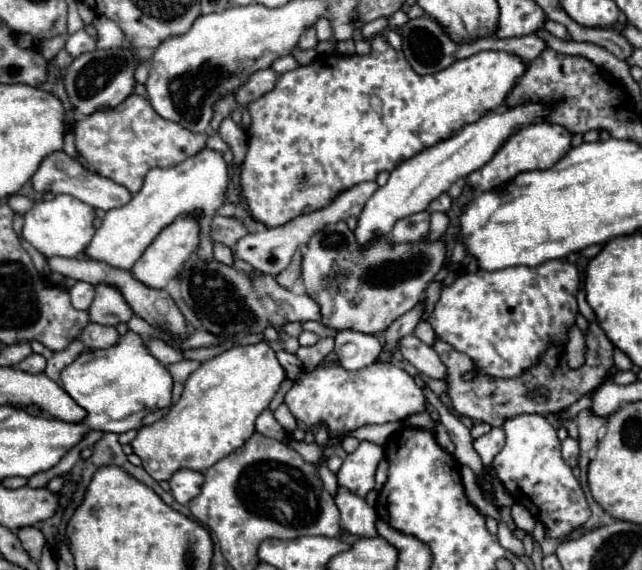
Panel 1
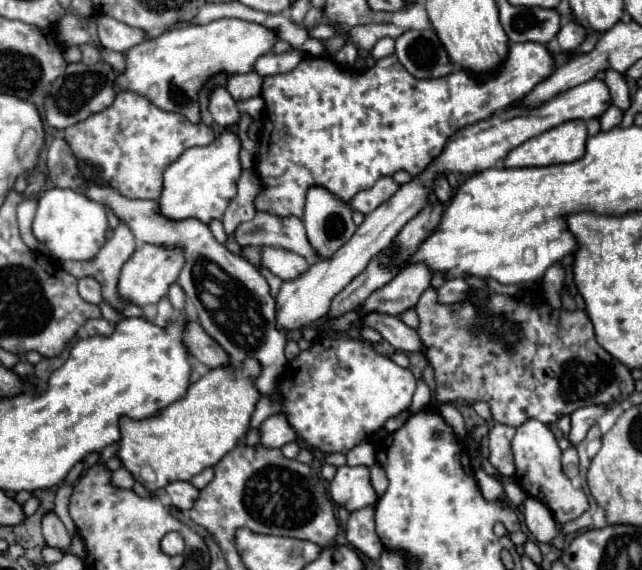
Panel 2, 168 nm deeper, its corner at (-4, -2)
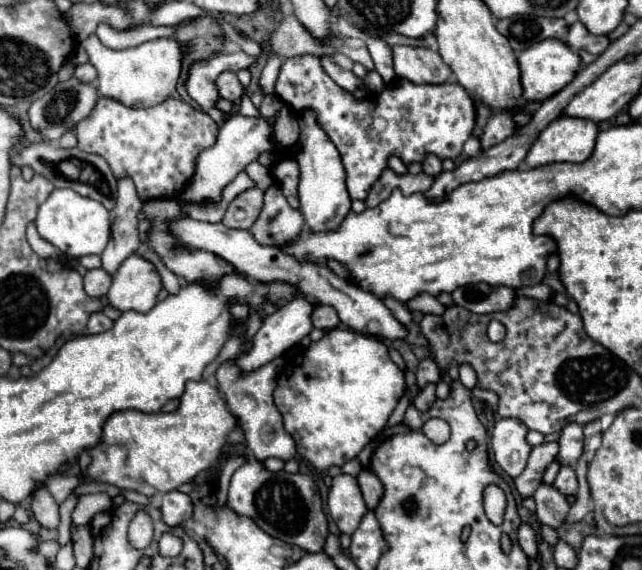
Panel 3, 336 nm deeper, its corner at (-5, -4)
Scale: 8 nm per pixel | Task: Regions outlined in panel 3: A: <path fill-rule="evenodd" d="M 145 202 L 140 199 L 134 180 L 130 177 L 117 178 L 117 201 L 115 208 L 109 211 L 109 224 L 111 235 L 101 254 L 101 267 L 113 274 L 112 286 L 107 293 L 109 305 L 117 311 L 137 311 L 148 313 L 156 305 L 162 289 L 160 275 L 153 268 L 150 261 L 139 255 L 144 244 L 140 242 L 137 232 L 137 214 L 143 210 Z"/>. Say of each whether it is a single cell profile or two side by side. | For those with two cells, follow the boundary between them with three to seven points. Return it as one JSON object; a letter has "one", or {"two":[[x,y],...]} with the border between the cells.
{"A":{"two":[[138,251],[130,254],[117,267],[114,274]]}}

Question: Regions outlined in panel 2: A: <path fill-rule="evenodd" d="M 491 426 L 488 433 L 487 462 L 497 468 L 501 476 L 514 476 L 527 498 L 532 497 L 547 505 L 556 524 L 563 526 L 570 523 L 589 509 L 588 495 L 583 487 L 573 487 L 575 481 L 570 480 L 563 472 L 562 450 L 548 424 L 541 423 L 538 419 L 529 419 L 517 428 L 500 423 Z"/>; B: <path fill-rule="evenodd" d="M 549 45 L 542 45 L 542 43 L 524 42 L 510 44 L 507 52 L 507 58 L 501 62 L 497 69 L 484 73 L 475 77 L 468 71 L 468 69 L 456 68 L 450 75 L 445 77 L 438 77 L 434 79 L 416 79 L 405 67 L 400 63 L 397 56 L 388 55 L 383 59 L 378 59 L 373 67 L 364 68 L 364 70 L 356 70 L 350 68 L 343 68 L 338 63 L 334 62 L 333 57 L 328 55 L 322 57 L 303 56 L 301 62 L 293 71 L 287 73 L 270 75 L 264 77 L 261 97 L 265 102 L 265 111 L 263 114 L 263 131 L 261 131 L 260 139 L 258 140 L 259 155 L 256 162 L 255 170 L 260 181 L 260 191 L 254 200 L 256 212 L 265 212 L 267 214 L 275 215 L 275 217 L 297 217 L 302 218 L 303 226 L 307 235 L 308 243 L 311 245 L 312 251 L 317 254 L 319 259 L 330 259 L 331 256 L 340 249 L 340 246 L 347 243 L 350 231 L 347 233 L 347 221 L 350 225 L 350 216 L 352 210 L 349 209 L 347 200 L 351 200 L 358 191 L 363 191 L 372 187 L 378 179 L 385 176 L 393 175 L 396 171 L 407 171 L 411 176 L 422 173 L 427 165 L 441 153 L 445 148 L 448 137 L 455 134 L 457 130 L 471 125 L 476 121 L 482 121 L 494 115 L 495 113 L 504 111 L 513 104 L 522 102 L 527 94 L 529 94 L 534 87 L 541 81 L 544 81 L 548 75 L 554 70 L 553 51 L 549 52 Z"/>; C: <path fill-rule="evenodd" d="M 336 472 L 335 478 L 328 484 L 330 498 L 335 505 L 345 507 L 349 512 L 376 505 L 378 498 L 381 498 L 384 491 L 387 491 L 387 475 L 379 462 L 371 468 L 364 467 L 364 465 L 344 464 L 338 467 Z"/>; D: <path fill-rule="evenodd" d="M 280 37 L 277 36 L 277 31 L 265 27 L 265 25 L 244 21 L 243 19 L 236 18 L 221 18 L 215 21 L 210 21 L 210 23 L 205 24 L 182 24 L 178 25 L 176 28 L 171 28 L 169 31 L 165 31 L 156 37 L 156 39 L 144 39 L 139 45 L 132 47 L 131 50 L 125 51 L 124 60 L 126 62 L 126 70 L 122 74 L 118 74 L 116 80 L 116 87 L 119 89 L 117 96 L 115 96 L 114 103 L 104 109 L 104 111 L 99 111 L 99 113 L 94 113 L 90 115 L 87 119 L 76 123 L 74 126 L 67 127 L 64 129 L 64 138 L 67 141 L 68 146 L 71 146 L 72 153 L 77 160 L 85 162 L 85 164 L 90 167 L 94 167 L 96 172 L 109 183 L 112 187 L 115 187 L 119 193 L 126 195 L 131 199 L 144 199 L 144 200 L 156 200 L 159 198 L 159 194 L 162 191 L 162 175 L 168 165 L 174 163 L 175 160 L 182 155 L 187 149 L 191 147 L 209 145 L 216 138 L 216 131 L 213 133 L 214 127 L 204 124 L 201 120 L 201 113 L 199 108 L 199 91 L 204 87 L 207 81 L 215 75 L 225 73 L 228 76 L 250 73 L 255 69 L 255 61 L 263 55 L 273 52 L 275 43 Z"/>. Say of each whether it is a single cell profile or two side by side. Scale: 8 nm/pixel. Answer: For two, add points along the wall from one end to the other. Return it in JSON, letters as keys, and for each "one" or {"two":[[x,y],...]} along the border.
{"A":{"two":[[516,428],[510,442],[511,458],[515,470],[514,475]]},"B":{"two":[[345,202],[323,186],[313,186],[305,195],[302,218]]},"C":{"two":[[370,468],[370,484],[378,497]]},"D":{"two":[[119,89],[133,90],[148,98],[162,110],[182,114],[194,123],[202,122]]}}

